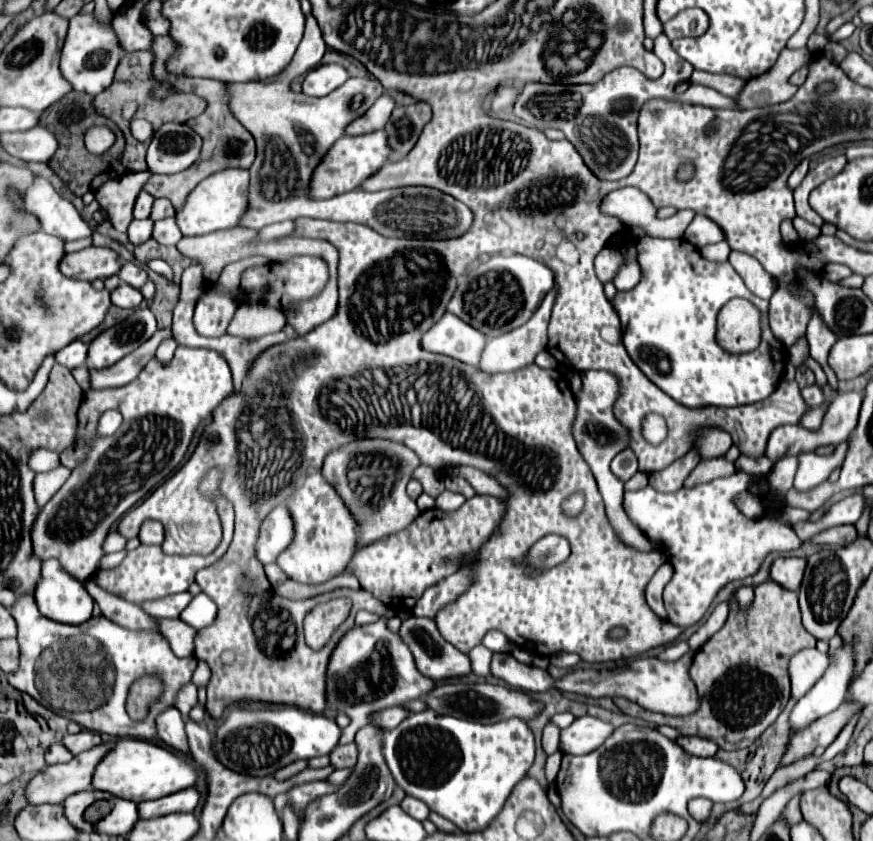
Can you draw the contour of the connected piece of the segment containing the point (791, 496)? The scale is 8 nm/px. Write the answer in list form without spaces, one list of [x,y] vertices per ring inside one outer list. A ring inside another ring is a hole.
[[[820,485],[808,493],[796,493],[794,489],[790,489],[786,493],[786,501],[788,505],[792,507],[800,507],[800,509],[806,509],[806,511],[816,511],[820,505],[824,505],[824,501],[834,495],[834,493],[828,493],[828,485]]]

